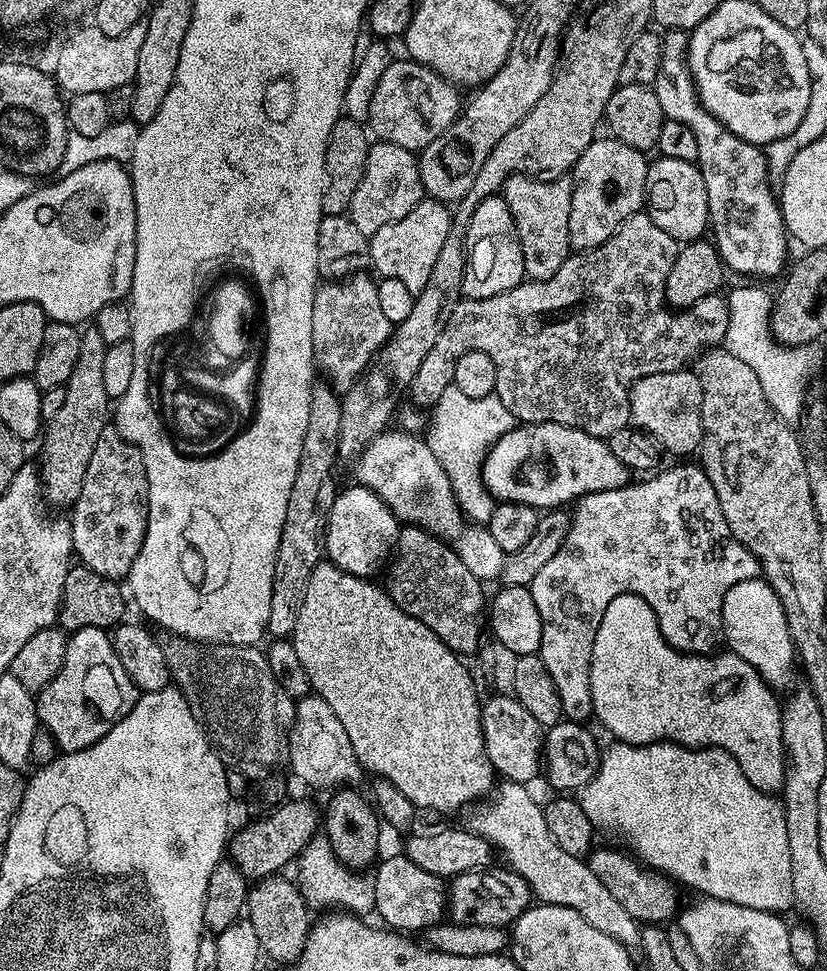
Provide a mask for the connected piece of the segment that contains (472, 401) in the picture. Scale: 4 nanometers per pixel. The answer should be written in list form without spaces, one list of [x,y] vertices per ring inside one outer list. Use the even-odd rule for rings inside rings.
[[[454,386],[442,390],[442,398],[438,398],[430,410],[424,432],[425,444],[430,446],[430,452],[446,470],[455,500],[471,525],[486,526],[493,514],[496,501],[483,482],[484,459],[494,442],[515,426],[515,417],[499,396],[493,394],[486,398],[469,398]]]

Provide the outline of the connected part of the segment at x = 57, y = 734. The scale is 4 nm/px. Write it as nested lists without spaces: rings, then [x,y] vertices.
[[[102,628],[71,633],[62,670],[36,696],[36,719],[54,738],[61,753],[77,752],[102,738],[135,706],[136,683],[122,670],[112,637]]]

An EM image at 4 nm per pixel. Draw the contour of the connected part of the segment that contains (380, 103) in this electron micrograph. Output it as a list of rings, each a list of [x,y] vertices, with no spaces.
[[[411,58],[403,59],[393,59],[383,71],[370,98],[366,124],[377,141],[419,153],[420,149],[430,146],[430,142],[434,142],[434,138],[445,132],[460,115],[461,89],[443,80],[425,64],[417,64]]]

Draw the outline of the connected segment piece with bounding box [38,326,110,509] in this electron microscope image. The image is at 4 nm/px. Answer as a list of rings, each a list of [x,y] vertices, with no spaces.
[[[95,326],[85,327],[81,331],[78,359],[63,386],[66,399],[62,401],[58,414],[46,422],[42,432],[44,445],[40,448],[38,463],[40,487],[47,503],[49,500],[60,508],[67,509],[75,504],[78,494],[82,494],[82,482],[86,478],[86,466],[90,466],[90,454],[94,454],[94,445],[98,443],[102,430],[110,424],[110,398],[102,379],[108,345],[102,342],[102,334],[98,334]]]

